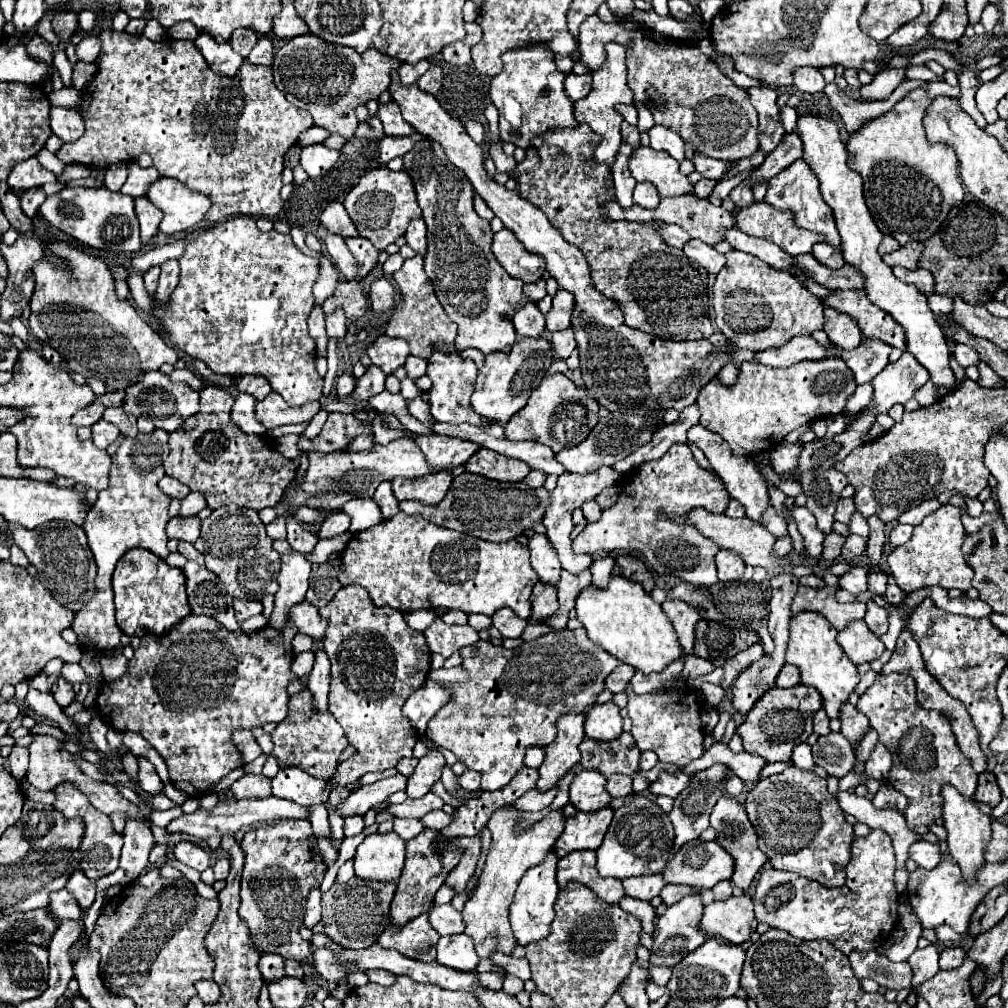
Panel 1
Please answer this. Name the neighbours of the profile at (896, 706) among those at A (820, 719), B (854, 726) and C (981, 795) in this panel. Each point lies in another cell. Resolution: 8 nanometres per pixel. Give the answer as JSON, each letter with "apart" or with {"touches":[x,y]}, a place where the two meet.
{"A":"apart","B":{"touches":[864,715]},"C":{"touches":[976,786]}}

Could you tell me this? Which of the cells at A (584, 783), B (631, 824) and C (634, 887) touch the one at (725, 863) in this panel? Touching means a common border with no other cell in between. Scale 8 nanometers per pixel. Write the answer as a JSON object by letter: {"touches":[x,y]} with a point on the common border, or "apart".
{"A":"apart","B":{"touches":[668,861]},"C":{"touches":[662,879]}}

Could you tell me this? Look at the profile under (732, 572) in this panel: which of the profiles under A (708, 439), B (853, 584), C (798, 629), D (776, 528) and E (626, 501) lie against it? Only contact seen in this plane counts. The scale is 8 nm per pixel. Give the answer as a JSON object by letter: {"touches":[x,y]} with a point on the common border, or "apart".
{"A":"apart","B":"apart","C":"apart","D":"apart","E":{"touches":[715,564]}}

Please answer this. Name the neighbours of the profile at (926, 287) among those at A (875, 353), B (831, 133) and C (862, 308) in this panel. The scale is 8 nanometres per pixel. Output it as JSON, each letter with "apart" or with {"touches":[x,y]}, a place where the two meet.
{"A":"apart","B":{"touches":[908,283]},"C":"apart"}

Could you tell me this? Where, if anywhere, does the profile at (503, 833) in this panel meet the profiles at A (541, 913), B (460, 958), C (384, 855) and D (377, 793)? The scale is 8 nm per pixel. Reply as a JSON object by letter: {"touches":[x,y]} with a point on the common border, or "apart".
{"A":{"touches":[516,890]},"B":{"touches":[473,943]},"C":"apart","D":"apart"}

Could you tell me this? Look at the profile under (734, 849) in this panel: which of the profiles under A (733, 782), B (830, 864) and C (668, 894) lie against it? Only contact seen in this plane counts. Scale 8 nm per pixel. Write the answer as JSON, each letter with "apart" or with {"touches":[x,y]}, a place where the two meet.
{"A":{"touches":[729,795]},"B":{"touches":[755,832]},"C":"apart"}

